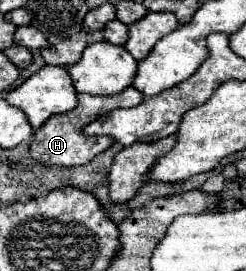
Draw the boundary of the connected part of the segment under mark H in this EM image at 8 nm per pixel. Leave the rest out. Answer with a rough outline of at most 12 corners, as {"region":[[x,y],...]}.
{"region":[[77,94],[77,108],[35,130],[29,154],[45,166],[87,164],[111,146],[83,126],[143,96]]}

